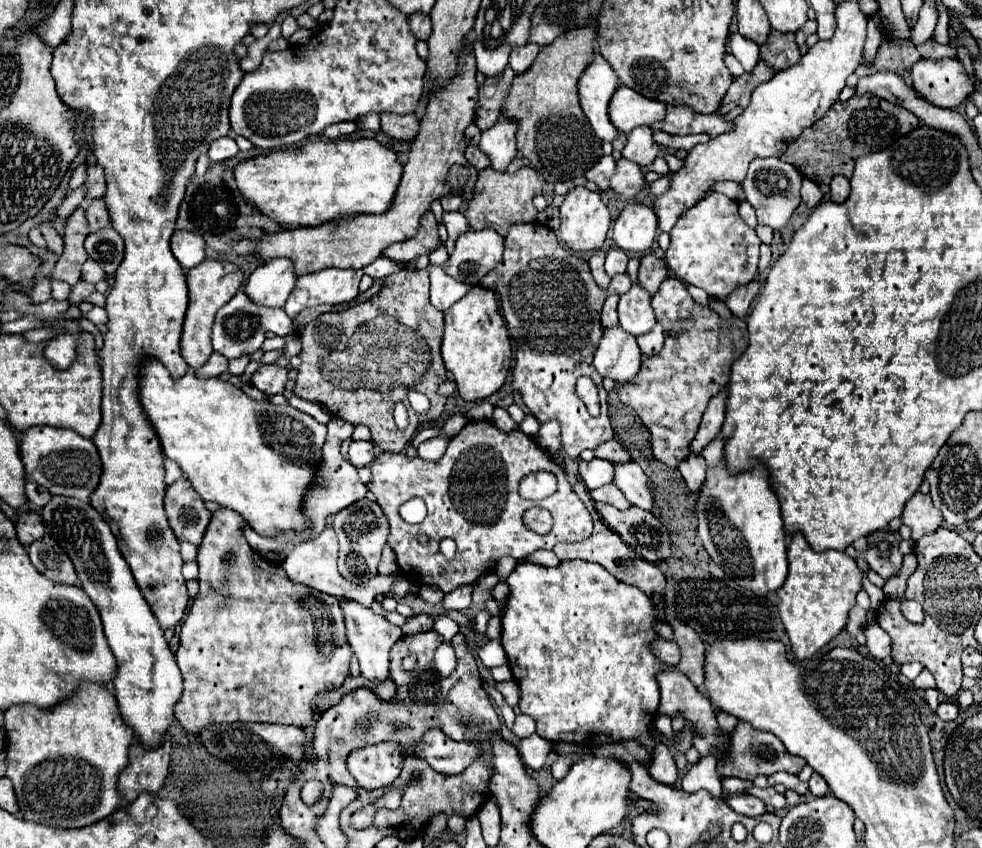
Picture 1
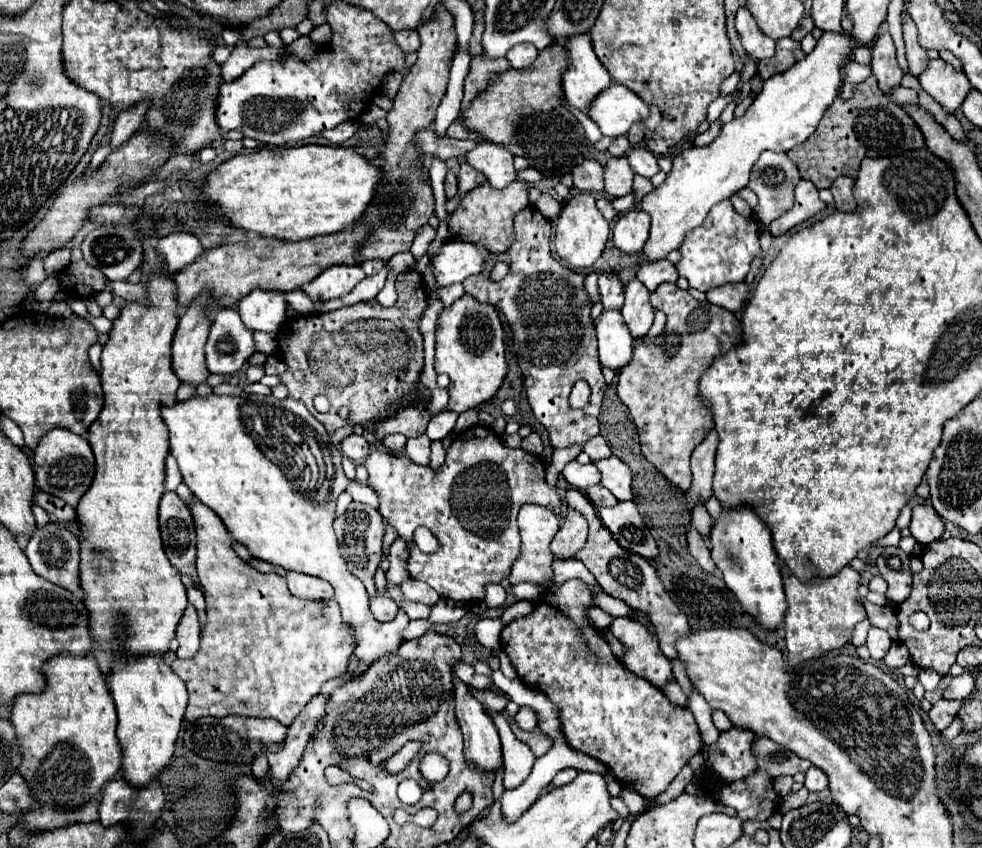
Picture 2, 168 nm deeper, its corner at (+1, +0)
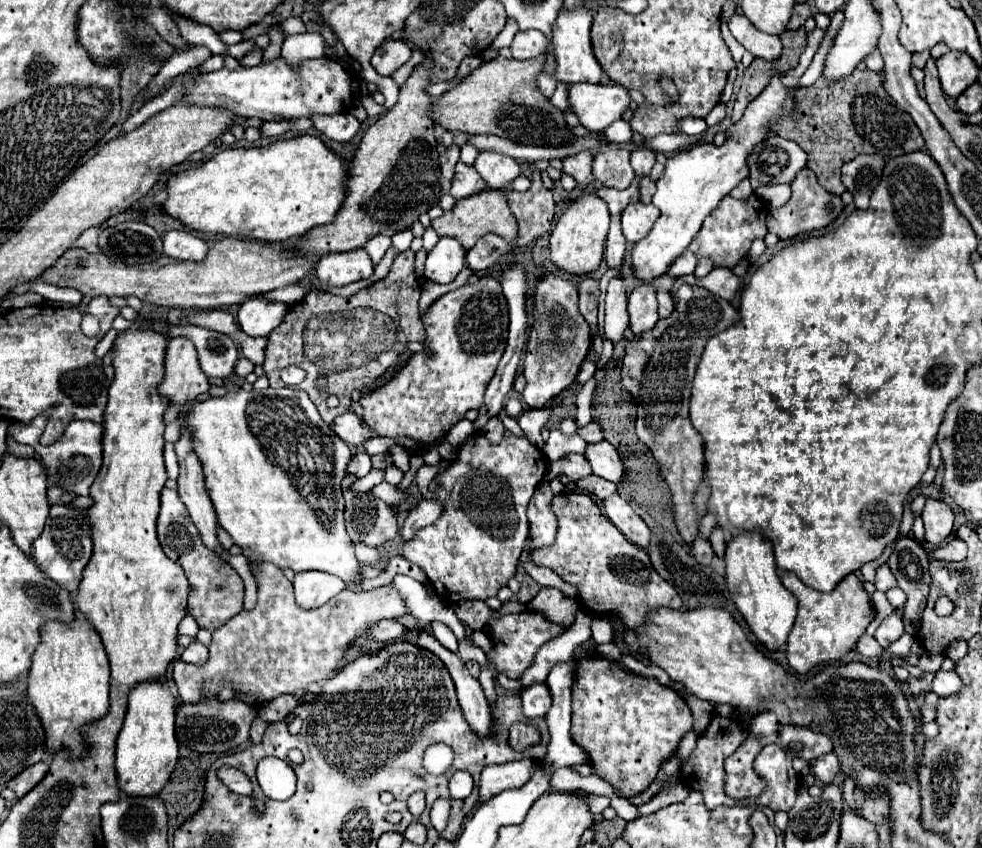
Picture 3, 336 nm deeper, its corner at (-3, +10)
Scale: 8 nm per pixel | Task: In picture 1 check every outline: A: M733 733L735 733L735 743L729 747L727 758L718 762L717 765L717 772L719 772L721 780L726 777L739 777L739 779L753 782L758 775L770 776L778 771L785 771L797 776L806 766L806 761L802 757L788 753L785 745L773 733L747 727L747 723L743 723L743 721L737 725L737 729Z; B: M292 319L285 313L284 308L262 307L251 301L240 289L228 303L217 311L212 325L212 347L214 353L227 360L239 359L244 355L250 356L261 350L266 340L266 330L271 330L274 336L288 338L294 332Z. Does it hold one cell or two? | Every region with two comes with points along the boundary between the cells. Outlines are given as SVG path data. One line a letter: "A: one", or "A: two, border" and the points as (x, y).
A: one
B: one

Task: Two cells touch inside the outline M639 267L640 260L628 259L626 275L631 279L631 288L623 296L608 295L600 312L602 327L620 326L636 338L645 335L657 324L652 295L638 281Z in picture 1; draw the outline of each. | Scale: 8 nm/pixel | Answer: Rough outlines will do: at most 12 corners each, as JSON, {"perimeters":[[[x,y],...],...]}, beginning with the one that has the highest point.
{"perimeters":[[[628,259],[631,288],[620,296],[619,326],[636,338],[657,324],[652,295]],[[608,295],[600,312],[602,327],[619,326],[620,296]]]}

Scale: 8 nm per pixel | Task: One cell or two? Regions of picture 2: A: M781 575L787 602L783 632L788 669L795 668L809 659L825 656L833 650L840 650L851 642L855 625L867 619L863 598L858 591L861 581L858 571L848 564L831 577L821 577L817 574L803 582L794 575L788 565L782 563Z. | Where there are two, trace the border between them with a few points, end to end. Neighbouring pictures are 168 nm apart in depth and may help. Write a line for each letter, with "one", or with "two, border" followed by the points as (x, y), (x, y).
A: one

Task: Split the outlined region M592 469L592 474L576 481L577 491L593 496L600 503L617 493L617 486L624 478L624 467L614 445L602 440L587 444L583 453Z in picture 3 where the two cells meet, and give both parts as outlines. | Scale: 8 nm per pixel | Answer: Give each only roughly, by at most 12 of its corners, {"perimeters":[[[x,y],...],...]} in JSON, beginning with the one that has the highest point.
{"perimeters":[[[602,440],[583,453],[592,474],[617,486],[624,467],[614,445]],[[587,475],[575,483],[577,491],[598,503],[617,493],[616,484]]]}

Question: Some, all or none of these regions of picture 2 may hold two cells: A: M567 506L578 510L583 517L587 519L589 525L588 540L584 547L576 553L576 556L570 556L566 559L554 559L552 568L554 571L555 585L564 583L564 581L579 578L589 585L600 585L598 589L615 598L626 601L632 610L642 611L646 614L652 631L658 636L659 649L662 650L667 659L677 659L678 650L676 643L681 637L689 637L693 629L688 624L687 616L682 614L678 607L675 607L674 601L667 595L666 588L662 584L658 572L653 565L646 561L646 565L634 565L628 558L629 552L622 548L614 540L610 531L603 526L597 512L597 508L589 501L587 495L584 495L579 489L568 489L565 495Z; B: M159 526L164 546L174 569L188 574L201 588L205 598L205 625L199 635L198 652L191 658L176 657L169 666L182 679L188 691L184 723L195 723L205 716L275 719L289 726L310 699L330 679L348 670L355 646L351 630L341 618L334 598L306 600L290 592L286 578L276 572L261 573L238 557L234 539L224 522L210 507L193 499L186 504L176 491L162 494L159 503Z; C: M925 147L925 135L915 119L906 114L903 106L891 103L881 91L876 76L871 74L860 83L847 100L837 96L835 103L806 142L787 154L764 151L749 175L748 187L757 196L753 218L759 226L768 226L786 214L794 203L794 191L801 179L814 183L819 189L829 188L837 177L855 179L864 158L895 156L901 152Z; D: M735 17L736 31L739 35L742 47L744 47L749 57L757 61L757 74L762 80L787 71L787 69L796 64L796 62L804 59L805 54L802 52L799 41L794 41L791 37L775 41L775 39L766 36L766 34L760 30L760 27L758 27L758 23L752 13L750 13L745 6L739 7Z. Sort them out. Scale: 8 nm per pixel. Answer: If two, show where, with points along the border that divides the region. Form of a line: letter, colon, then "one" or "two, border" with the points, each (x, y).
A: two, border (575, 558), (587, 568), (595, 582)
B: two, border (188, 504), (187, 506), (195, 526), (196, 556), (194, 570), (197, 583)
C: two, border (787, 154), (794, 166), (801, 178)
D: two, border (776, 41), (774, 43), (773, 55), (757, 61)

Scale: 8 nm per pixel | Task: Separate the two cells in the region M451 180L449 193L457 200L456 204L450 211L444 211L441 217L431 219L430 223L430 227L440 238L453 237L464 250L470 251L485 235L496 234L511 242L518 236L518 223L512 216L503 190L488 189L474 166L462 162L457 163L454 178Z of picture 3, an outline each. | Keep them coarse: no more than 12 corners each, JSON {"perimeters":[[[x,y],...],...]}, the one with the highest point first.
{"perimeters":[[[457,163],[449,193],[456,200],[482,194],[474,166]],[[503,190],[465,197],[430,227],[470,251],[518,236]]]}

